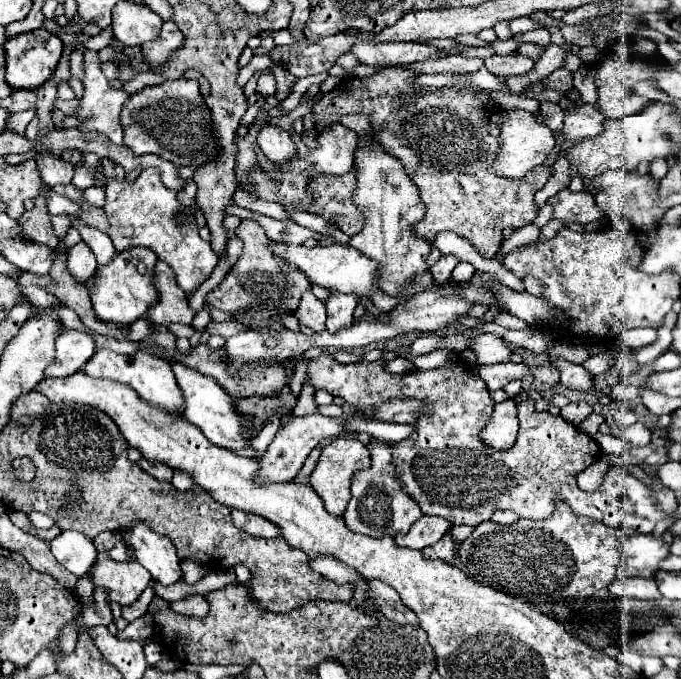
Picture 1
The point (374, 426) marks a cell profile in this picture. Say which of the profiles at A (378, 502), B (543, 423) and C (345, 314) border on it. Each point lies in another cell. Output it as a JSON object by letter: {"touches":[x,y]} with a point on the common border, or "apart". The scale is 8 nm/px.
{"A":{"touches":[381,439]},"B":{"touches":[407,437]},"C":"apart"}

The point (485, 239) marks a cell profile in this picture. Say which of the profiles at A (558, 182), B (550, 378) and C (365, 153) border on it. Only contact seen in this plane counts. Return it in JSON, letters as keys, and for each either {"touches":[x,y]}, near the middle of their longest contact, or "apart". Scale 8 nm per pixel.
{"A":{"touches":[541,188]},"B":"apart","C":{"touches":[412,183]}}

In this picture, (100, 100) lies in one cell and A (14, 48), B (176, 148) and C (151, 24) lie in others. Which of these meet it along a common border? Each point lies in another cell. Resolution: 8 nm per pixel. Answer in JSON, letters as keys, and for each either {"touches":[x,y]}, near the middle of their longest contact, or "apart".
{"A":"apart","B":{"touches":[119,119]},"C":"apart"}

